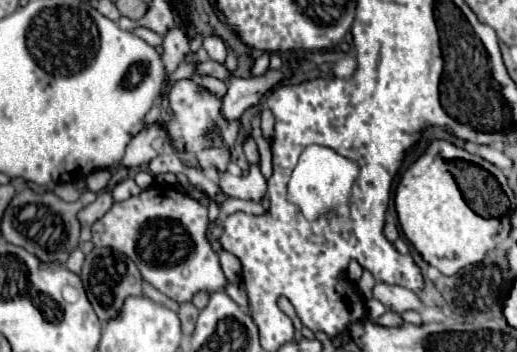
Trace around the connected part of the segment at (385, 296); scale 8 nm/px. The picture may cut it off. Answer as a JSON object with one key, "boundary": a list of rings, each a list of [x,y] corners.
{"boundary":[[[377,282],[373,286],[373,296],[383,302],[387,308],[391,308],[393,312],[405,312],[405,310],[417,310],[421,308],[421,300],[417,298],[415,292],[401,288],[401,286],[393,286],[393,284],[385,284],[385,282]]]}

